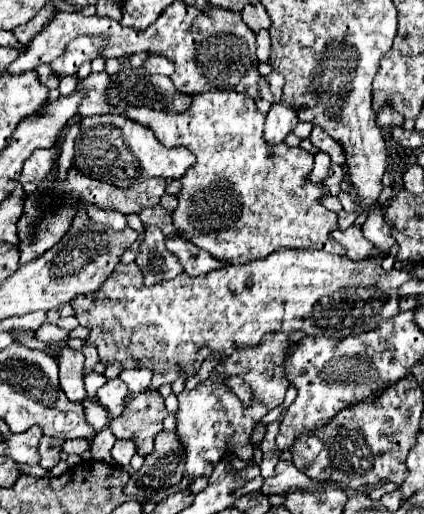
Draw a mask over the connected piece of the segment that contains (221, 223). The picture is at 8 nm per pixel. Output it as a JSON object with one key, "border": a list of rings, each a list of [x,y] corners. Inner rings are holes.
{"border":[[[92,72],[86,80],[80,80],[78,90],[88,90],[88,96],[82,100],[80,110],[78,110],[80,116],[96,116],[96,114],[122,114],[122,116],[128,116],[130,120],[138,120],[140,124],[146,124],[148,128],[152,128],[152,132],[158,136],[158,140],[164,146],[184,146],[196,156],[196,164],[192,168],[188,168],[188,172],[180,178],[182,190],[178,192],[178,208],[172,212],[172,220],[174,220],[176,228],[180,228],[180,232],[184,232],[184,240],[196,244],[198,248],[202,248],[204,252],[210,252],[216,260],[222,260],[226,264],[246,264],[250,260],[264,258],[264,256],[268,256],[270,252],[274,252],[276,248],[282,248],[282,246],[288,246],[288,248],[316,248],[316,250],[334,252],[334,254],[344,254],[344,248],[338,242],[334,242],[332,236],[330,236],[330,232],[338,228],[336,226],[336,212],[330,212],[328,208],[324,208],[320,204],[320,198],[326,196],[326,188],[322,186],[322,182],[308,182],[308,174],[312,172],[312,166],[314,166],[314,156],[310,152],[306,152],[304,148],[276,146],[276,150],[270,150],[270,146],[264,142],[264,136],[262,136],[264,116],[256,110],[254,100],[246,98],[240,92],[200,92],[200,94],[192,96],[192,104],[184,112],[172,114],[168,110],[154,110],[154,108],[140,108],[140,106],[136,106],[136,108],[112,108],[108,104],[108,88],[110,88],[110,76],[106,72]]]}

